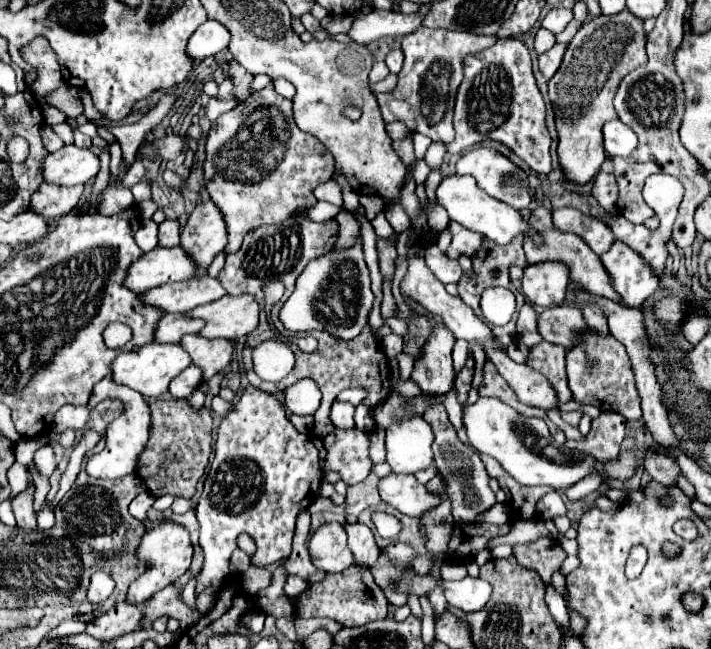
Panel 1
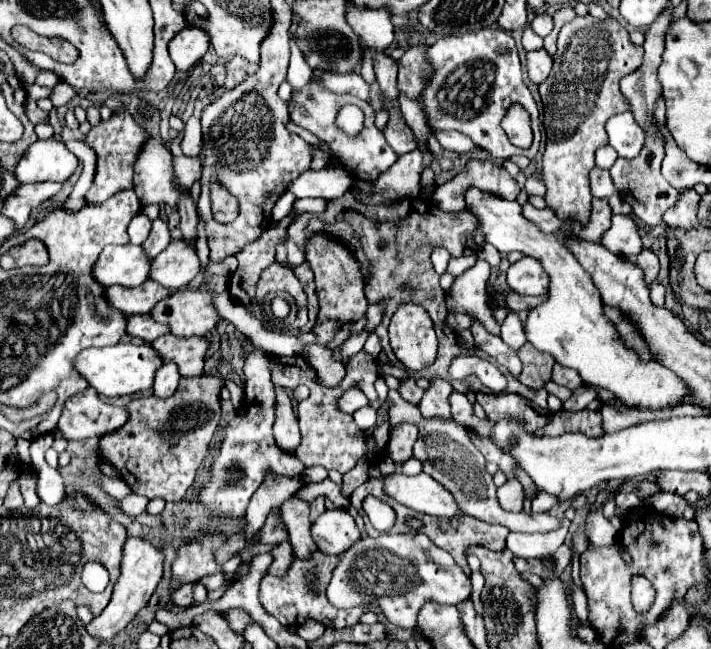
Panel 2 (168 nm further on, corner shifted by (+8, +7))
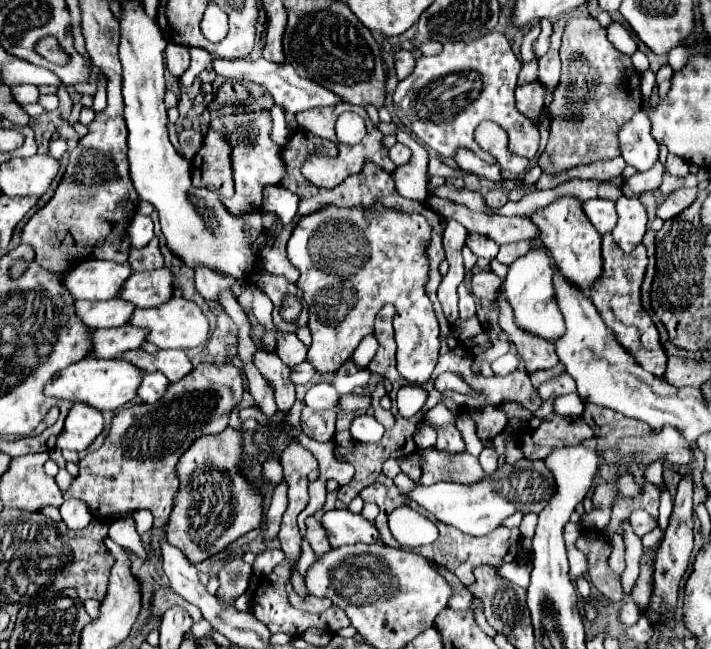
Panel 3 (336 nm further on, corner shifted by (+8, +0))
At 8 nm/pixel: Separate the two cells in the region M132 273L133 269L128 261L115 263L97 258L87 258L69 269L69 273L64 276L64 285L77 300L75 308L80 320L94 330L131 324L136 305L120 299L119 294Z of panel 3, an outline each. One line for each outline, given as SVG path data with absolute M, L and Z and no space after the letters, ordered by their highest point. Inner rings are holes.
M87 258L69 269L64 276L64 285L76 300L106 301L119 298L124 283L132 273L128 261L115 263Z
M120 298L106 301L77 300L77 315L94 330L131 324L135 304Z

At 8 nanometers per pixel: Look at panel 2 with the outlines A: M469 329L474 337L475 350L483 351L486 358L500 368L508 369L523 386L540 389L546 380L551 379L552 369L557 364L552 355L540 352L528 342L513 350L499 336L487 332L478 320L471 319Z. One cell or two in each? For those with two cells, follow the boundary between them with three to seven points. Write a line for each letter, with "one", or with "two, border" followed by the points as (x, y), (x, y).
A: two, border (517, 350), (516, 353), (522, 365), (518, 376)

